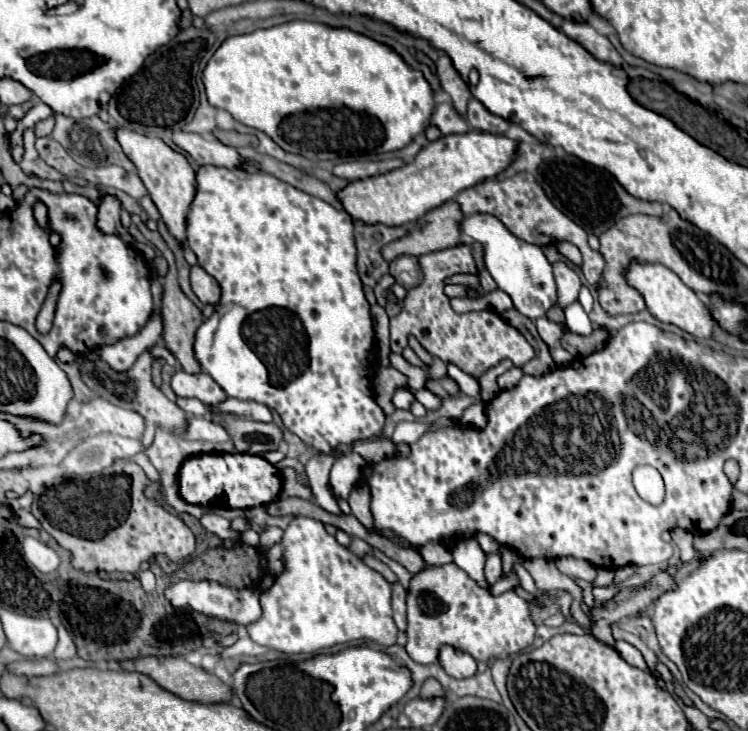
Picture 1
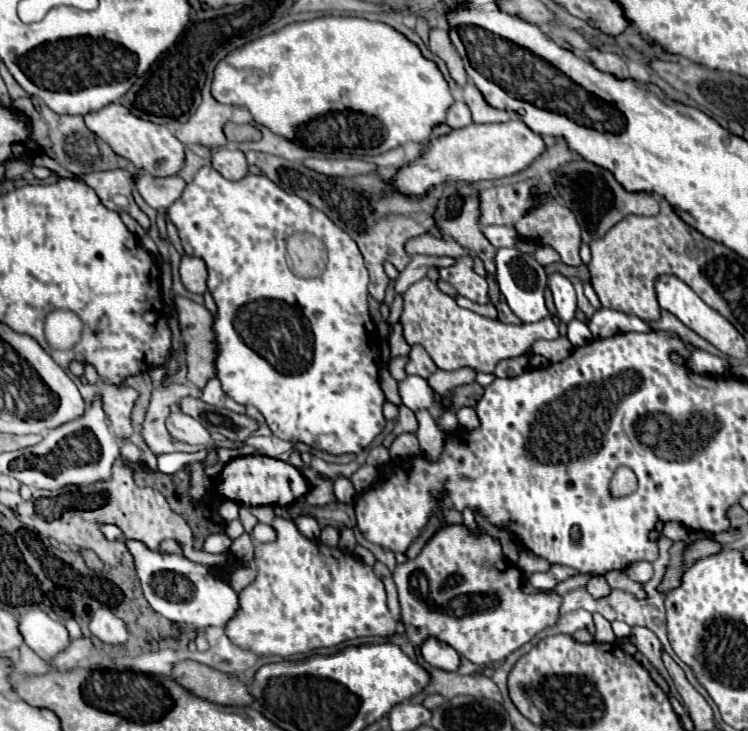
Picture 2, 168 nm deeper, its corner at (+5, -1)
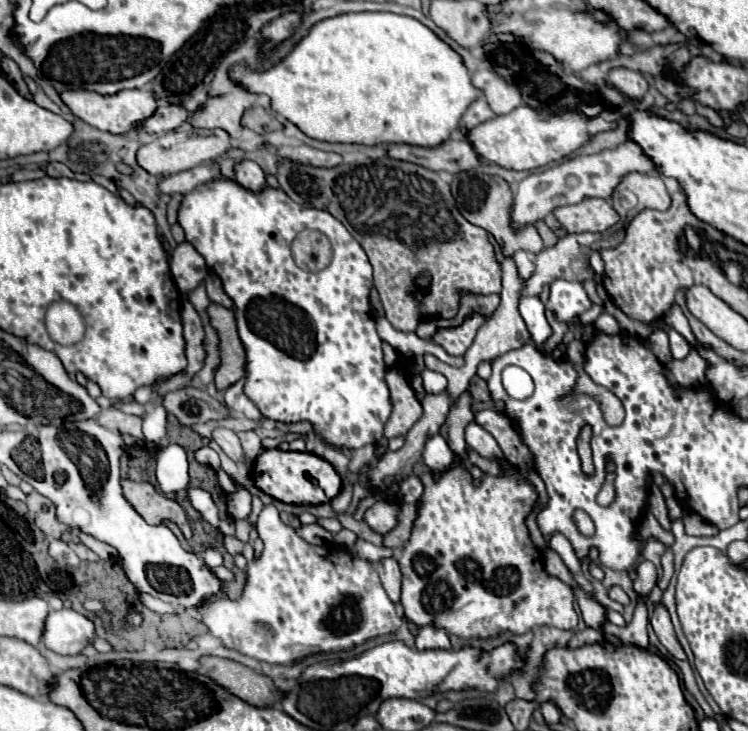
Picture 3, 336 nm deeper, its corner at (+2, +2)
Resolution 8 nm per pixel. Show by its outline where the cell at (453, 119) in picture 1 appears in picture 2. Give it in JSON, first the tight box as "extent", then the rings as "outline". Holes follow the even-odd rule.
{"extent":[447,102,473,128],"outline":[[[455,102],[455,104],[449,108],[449,112],[447,112],[447,124],[449,124],[451,128],[465,128],[465,126],[469,126],[471,122],[473,122],[471,110],[467,108],[465,102]]]}

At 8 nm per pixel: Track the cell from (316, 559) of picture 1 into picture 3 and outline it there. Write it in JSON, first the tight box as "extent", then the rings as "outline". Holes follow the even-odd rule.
{"extent":[198,505,402,665],"outline":[[[266,505],[262,509],[256,527],[264,543],[264,551],[260,559],[248,563],[248,581],[242,597],[238,601],[228,597],[214,597],[214,601],[206,601],[206,605],[198,609],[204,625],[214,637],[220,637],[226,647],[258,661],[290,665],[292,661],[300,661],[312,653],[350,649],[364,643],[366,639],[394,633],[402,625],[394,603],[388,599],[378,573],[374,573],[374,567],[368,561],[358,559],[346,549],[306,543],[302,537],[298,537],[296,529],[282,523],[274,505]]]}

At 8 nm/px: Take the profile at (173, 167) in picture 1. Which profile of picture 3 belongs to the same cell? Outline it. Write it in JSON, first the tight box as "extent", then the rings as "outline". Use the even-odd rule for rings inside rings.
{"extent":[60,89,158,135],"outline":[[[142,89],[122,91],[122,93],[116,93],[114,97],[98,97],[98,93],[86,93],[86,91],[60,93],[60,97],[72,109],[72,113],[80,117],[84,123],[112,135],[128,135],[136,131],[148,117],[156,113],[156,107],[158,107],[154,97],[150,97],[150,91],[142,91]]]}

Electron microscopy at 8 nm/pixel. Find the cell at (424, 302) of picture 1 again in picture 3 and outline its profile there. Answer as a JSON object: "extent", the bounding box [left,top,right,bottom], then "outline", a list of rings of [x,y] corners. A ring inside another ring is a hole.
{"extent":[430,311,488,357],"outline":[[[474,311],[458,327],[442,327],[442,329],[436,329],[436,333],[430,337],[430,341],[436,343],[436,345],[440,345],[448,355],[462,357],[466,353],[466,349],[472,345],[478,327],[484,325],[486,321],[488,321],[486,315]]]}

